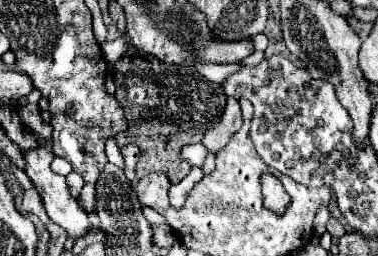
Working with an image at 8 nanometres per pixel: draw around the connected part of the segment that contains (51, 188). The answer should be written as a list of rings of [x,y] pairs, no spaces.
[[[39,141],[39,147],[37,147],[35,151],[27,151],[27,153],[25,153],[25,161],[27,161],[25,173],[29,175],[29,179],[33,181],[35,189],[39,191],[49,219],[51,219],[53,223],[57,223],[61,229],[65,229],[67,237],[71,237],[71,239],[81,239],[81,237],[85,237],[85,235],[91,231],[91,221],[89,221],[89,217],[87,217],[87,211],[77,203],[77,199],[71,197],[71,193],[69,193],[69,189],[67,189],[67,183],[65,183],[65,177],[61,177],[61,175],[57,175],[57,173],[51,171],[51,161],[53,161],[53,157],[55,157],[55,155],[45,149],[45,141]]]

